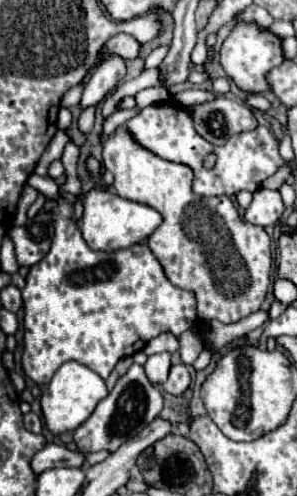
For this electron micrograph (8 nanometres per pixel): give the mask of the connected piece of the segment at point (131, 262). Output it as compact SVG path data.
M49 201L43 209L53 211L55 239L51 251L31 267L27 285L21 291L25 307L25 351L21 363L27 377L39 385L49 383L63 363L77 361L95 371L99 377L107 379L119 359L135 355L149 343L149 339L157 337L159 333L171 331L179 337L183 331L191 329L193 321L197 319L193 293L183 291L167 281L163 267L147 243L137 243L115 253L91 251L81 237L79 225L73 221L73 207L67 201Z

